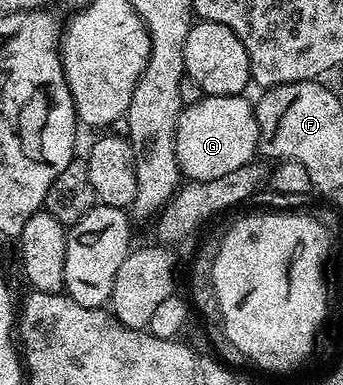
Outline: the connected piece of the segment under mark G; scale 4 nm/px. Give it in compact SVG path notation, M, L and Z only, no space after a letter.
M209 94L203 97L200 102L192 106L184 106L179 112L179 119L177 120L177 128L175 129L175 151L177 152L177 164L184 179L192 182L208 182L209 180L217 180L217 176L226 176L228 172L237 172L237 168L242 166L252 165L253 159L256 157L259 149L259 129L255 120L255 107L249 101L246 102L246 97L230 94L229 96L217 96L216 94Z

